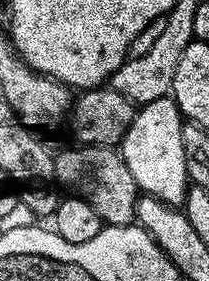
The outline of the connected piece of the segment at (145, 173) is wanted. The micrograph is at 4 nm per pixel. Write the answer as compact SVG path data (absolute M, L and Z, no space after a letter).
M167 95L143 104L120 143L120 152L141 192L178 205L185 200L188 188L183 153L184 119L173 96Z

